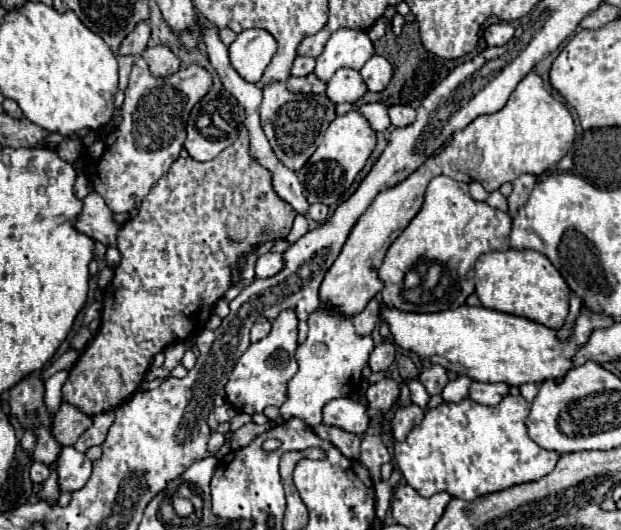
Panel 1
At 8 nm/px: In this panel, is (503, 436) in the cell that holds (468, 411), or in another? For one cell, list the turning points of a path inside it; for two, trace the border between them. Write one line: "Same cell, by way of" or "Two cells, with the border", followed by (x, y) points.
Same cell, by way of (484, 426)

